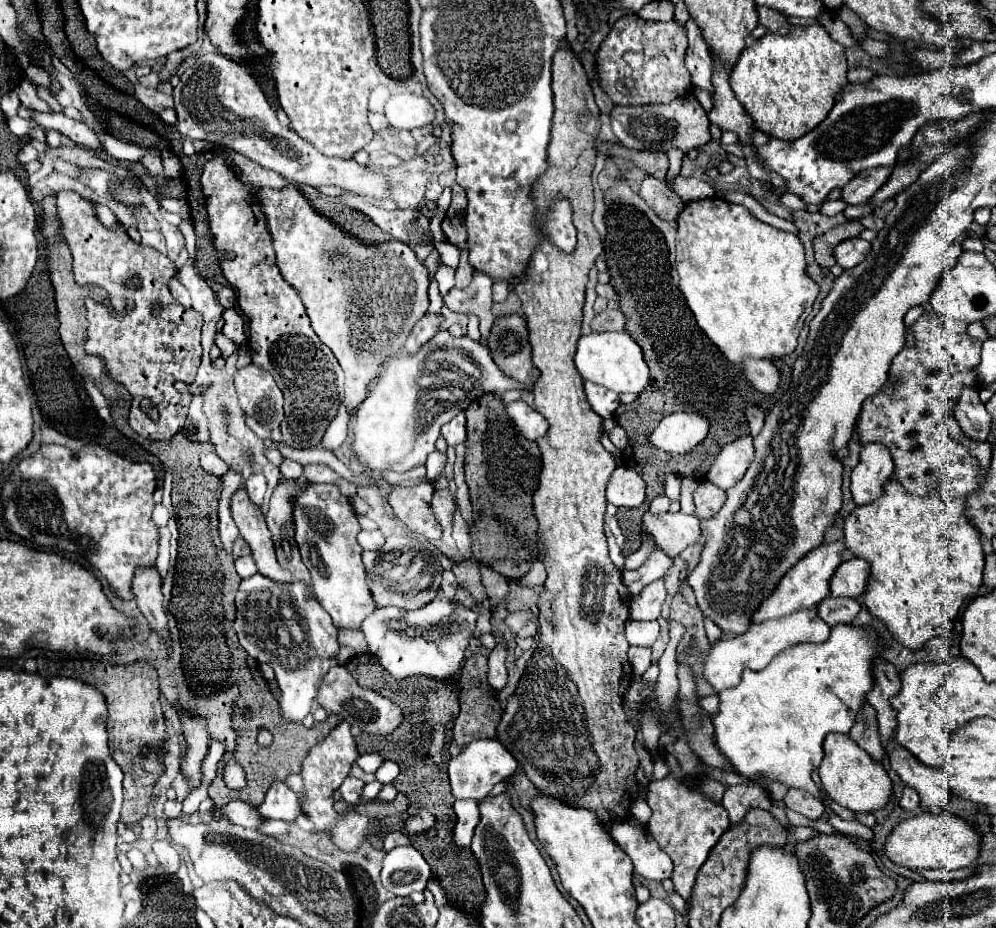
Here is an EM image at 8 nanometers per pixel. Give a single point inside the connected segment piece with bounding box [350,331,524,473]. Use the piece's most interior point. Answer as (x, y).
(395, 428)

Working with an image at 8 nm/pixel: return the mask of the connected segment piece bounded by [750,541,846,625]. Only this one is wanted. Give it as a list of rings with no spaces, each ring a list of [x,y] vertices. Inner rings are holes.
[[[828,543],[828,545],[820,545],[812,551],[808,551],[776,585],[776,589],[772,591],[772,595],[768,599],[764,599],[760,603],[760,607],[752,613],[750,623],[758,625],[762,621],[768,619],[780,619],[786,617],[794,611],[802,611],[802,609],[812,609],[816,607],[824,597],[828,597],[828,583],[830,583],[830,575],[836,571],[836,567],[842,563],[840,559],[840,551],[846,549],[844,543]]]

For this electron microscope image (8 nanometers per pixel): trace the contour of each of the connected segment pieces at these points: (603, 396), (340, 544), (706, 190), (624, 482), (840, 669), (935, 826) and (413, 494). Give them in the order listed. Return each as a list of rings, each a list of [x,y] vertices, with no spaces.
[[[584,381],[584,391],[586,391],[586,397],[588,397],[588,403],[592,405],[592,409],[600,417],[612,417],[614,411],[618,409],[618,405],[620,405],[618,393],[610,391],[610,389],[602,387],[602,385]]]
[[[310,483],[294,493],[292,509],[296,531],[294,537],[302,561],[312,575],[312,591],[318,603],[328,611],[334,625],[358,629],[364,621],[364,615],[372,613],[376,607],[366,587],[362,547],[356,541],[360,525],[350,501],[344,495],[340,495],[336,485]]]
[[[676,175],[672,191],[676,191],[676,195],[684,203],[690,203],[696,199],[706,199],[706,197],[714,195],[714,187],[710,183],[694,179],[694,177],[682,177],[682,175]]]
[[[618,467],[606,487],[606,499],[616,507],[640,507],[646,499],[646,483],[636,471]]]
[[[832,627],[830,639],[824,643],[806,643],[790,647],[784,655],[778,655],[764,671],[744,669],[738,687],[722,691],[720,709],[712,719],[714,745],[728,759],[730,767],[750,783],[784,783],[810,791],[820,800],[821,790],[812,781],[812,771],[822,761],[822,741],[828,733],[848,733],[862,703],[866,691],[872,689],[872,659],[878,653],[876,633],[870,627]]]
[[[920,813],[898,823],[884,843],[884,855],[906,869],[964,869],[976,865],[980,851],[980,835],[974,825],[960,817]]]
[[[422,482],[416,487],[393,486],[387,497],[396,517],[414,533],[426,537],[426,539],[440,539],[442,527],[438,525],[430,501],[434,495],[434,487],[428,482]]]

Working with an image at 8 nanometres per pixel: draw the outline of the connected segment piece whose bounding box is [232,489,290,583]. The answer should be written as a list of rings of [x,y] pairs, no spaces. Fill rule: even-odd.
[[[244,489],[236,491],[232,497],[232,517],[236,521],[240,535],[250,545],[250,553],[254,557],[258,573],[276,583],[288,583],[290,575],[276,561],[274,543],[270,539],[264,515],[258,507],[252,507],[252,501],[248,499]]]

